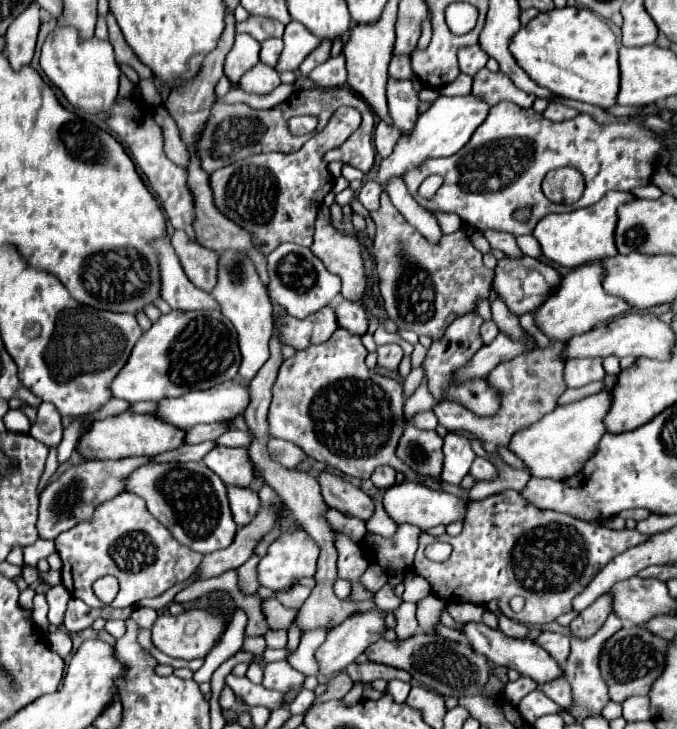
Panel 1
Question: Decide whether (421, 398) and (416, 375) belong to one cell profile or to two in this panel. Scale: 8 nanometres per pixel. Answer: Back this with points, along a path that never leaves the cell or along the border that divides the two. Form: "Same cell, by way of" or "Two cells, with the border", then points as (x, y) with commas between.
Two cells, with the border (405, 397), (410, 397), (420, 386), (422, 379), (425, 378)

